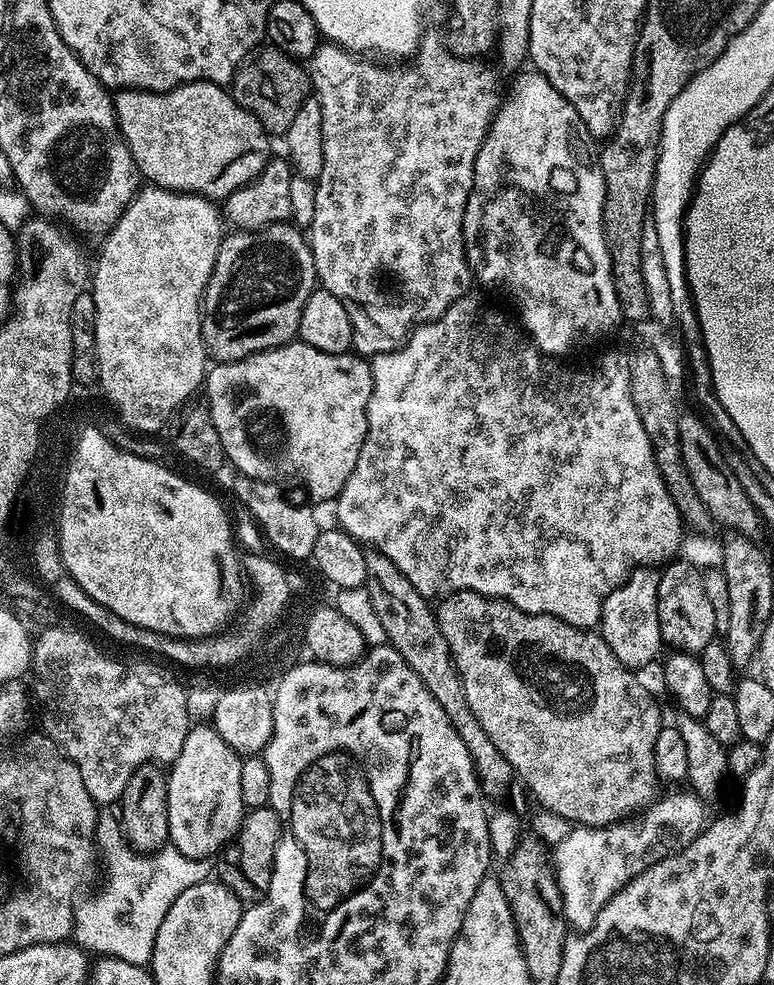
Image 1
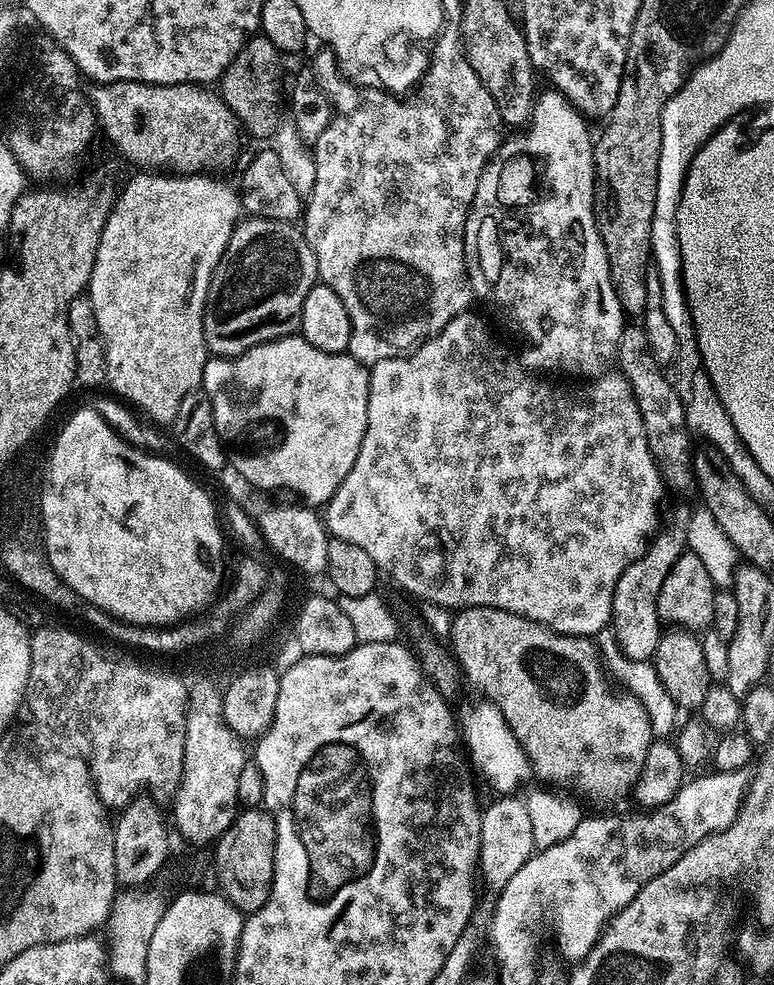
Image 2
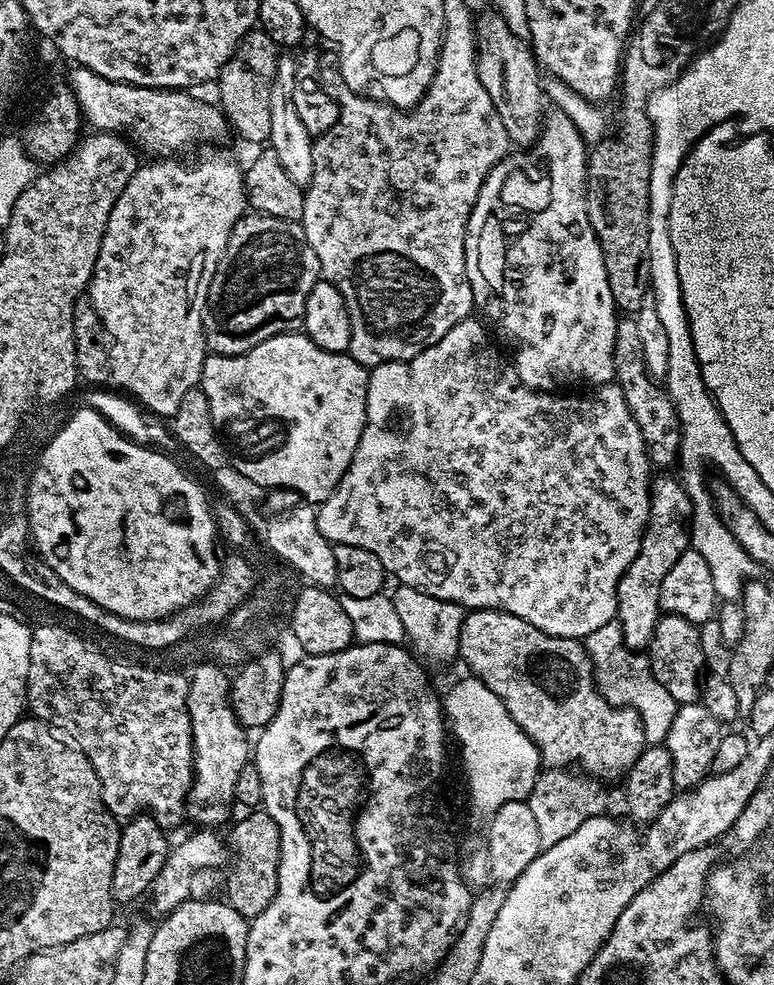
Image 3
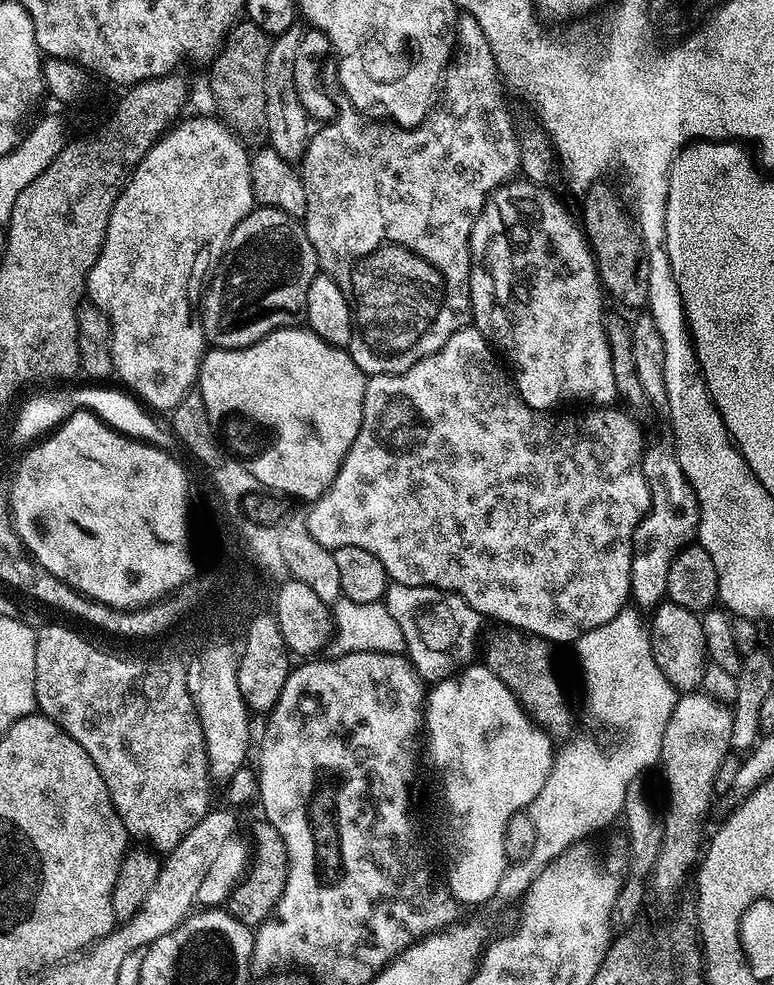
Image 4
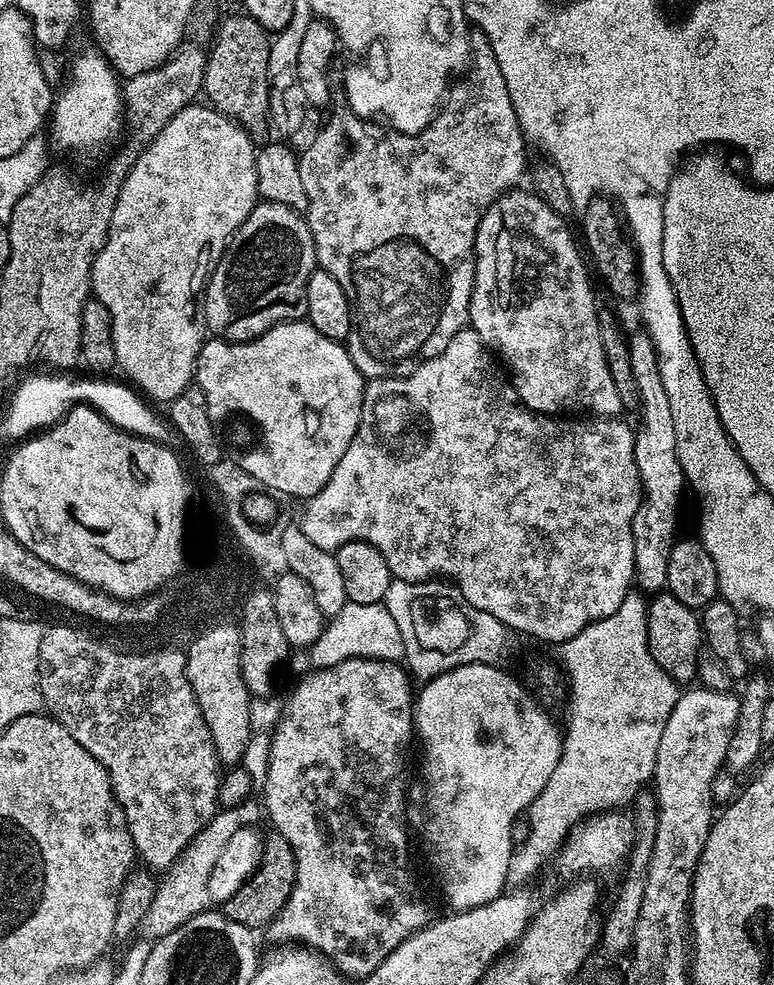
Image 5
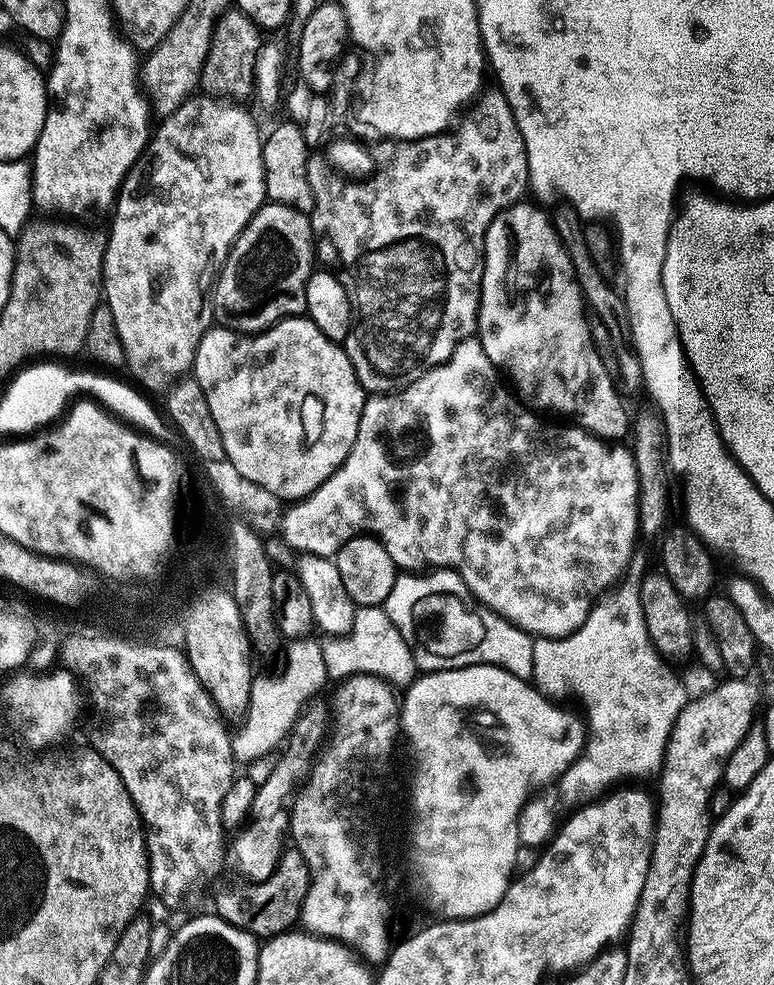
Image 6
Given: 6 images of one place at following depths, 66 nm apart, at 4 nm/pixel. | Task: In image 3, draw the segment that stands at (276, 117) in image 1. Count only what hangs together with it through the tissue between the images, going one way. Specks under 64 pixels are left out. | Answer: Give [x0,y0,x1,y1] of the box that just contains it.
[218,30,281,145]

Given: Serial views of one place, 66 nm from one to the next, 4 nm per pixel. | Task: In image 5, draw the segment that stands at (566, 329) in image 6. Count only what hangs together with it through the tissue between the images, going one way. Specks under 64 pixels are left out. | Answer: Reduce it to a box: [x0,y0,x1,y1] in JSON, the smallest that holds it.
[468,194,622,417]

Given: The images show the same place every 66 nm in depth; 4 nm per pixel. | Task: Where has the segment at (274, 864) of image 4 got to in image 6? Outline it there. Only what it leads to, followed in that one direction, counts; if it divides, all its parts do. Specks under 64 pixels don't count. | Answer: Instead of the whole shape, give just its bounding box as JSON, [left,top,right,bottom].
[215,846,308,938]

